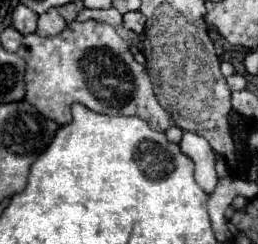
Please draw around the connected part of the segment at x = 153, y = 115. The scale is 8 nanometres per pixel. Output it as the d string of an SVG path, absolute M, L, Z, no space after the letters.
M73 21L55 37L25 35L17 55L27 61L25 99L59 125L69 123L73 103L81 103L95 113L137 115L155 131L165 131L171 125L169 113L155 97L147 69L133 59L129 43L103 21Z

